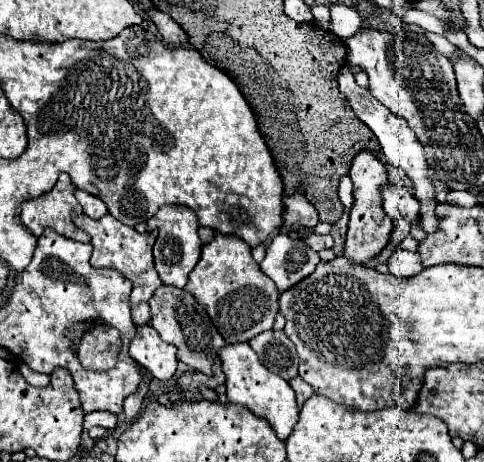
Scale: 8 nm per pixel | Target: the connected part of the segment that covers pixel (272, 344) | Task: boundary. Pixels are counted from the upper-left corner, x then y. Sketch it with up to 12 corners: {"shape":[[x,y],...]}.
{"shape":[[284,331],[258,333],[250,347],[260,363],[290,381],[296,349]]}

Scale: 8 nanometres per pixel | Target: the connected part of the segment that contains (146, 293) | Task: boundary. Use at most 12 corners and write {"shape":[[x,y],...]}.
{"shape":[[74,215],[92,235],[92,267],[112,267],[134,285],[132,321],[150,321],[148,299],[162,281],[152,245],[112,215]]}

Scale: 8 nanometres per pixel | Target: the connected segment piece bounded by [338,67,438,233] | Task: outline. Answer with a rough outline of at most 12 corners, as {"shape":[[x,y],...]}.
{"shape":[[348,67],[340,91],[376,135],[386,161],[406,171],[420,225],[438,231],[434,183],[420,141]]}

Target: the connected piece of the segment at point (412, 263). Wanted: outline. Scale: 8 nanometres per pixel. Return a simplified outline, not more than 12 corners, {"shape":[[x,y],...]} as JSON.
{"shape":[[398,249],[388,269],[398,279],[418,275],[424,267],[418,253]]}

